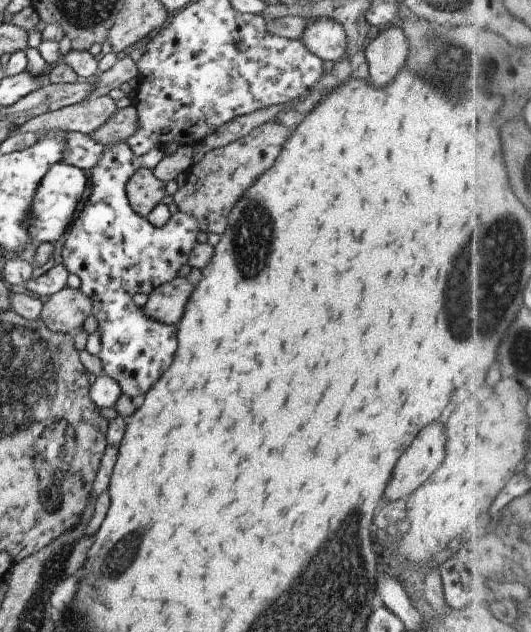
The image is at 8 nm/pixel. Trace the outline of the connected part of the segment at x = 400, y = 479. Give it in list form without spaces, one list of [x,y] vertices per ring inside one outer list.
[[[440,424],[422,428],[410,442],[402,458],[398,458],[390,482],[384,490],[384,500],[394,502],[414,492],[426,476],[430,476],[442,462],[444,456],[444,430]]]

